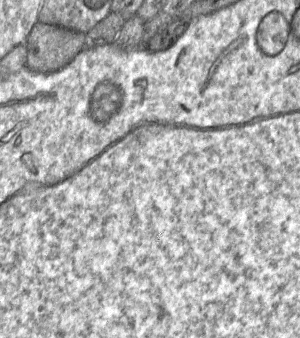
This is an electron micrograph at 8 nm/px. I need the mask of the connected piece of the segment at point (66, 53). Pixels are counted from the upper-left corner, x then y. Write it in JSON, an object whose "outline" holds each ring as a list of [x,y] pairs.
{"outline":[[[37,22],[24,44],[28,69],[47,75],[66,67],[86,48],[86,34]]]}

